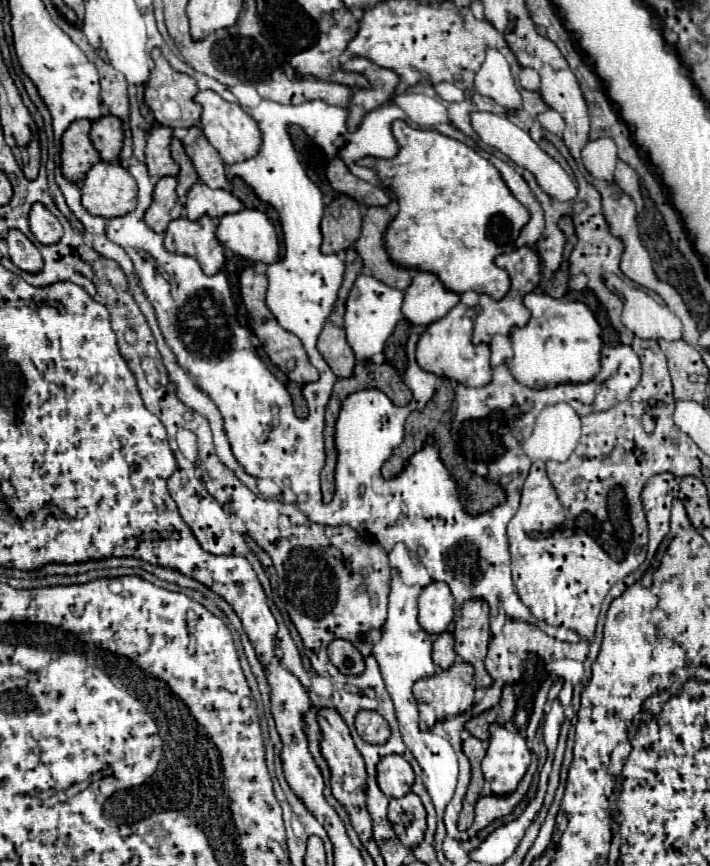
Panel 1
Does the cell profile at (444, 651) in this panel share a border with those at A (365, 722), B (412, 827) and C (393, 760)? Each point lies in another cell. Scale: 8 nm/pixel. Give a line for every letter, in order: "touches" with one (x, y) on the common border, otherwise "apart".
A: apart
B: apart
C: apart

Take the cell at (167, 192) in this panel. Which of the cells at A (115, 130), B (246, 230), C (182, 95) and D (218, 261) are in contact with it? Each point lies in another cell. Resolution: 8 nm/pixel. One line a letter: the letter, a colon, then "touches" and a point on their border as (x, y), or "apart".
A: apart
B: apart
C: apart
D: touches (168, 224)

